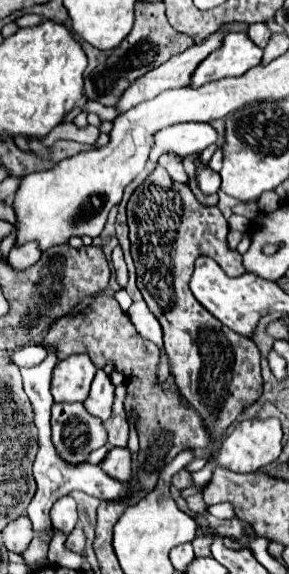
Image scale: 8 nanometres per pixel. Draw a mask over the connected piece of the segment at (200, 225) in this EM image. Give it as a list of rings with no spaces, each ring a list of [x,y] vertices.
[[[158,165],[146,179],[140,183],[130,201],[128,201],[128,227],[130,227],[130,243],[132,243],[132,259],[138,273],[138,289],[148,303],[154,317],[160,321],[164,331],[164,349],[170,359],[170,369],[176,379],[180,395],[198,411],[202,417],[206,431],[212,439],[224,435],[224,431],[236,421],[236,417],[262,395],[262,375],[260,375],[260,351],[248,337],[238,337],[232,329],[226,329],[216,317],[210,317],[194,301],[190,293],[190,273],[196,257],[208,255],[212,257],[224,273],[230,277],[240,277],[246,273],[242,265],[242,255],[238,251],[228,249],[228,221],[222,217],[218,207],[204,207],[198,203],[194,193],[186,183],[168,181],[164,169]]]

